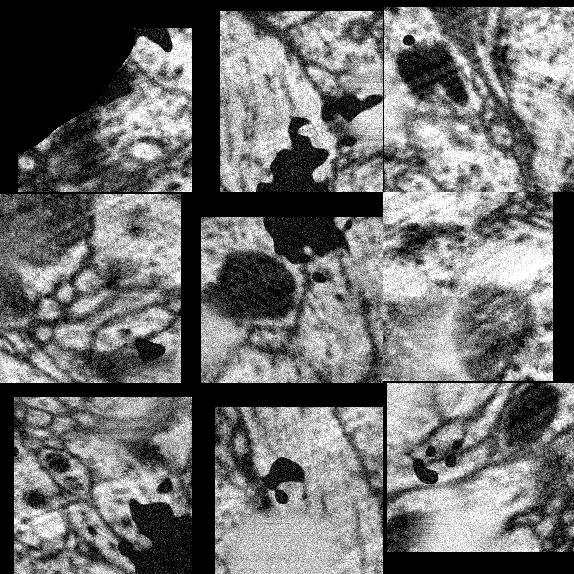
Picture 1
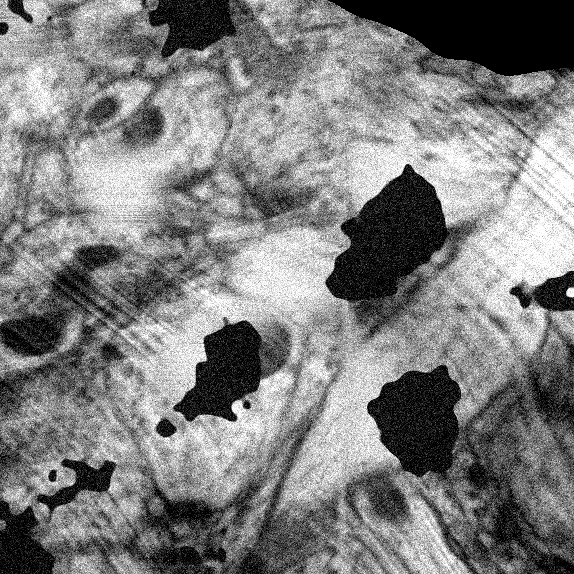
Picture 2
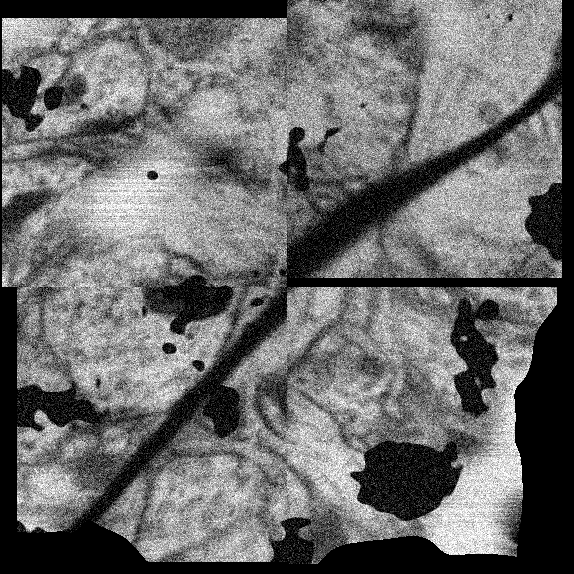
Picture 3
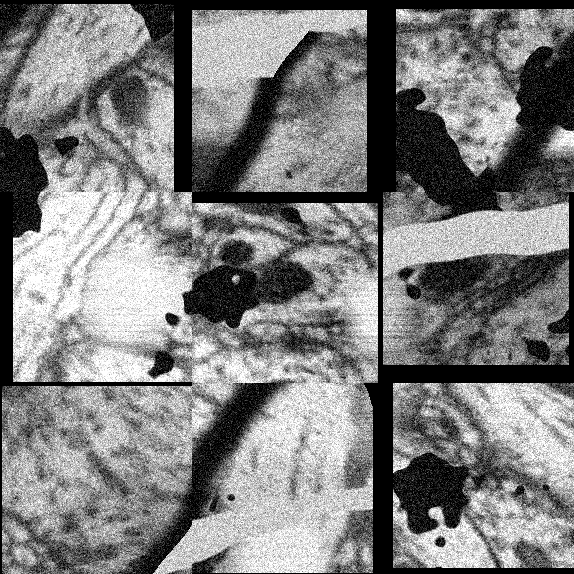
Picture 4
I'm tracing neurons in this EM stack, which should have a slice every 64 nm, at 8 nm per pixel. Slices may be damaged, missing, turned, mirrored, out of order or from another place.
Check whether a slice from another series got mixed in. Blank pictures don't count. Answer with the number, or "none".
none

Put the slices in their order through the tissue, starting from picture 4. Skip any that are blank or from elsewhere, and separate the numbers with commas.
4, 2, 3, 1

